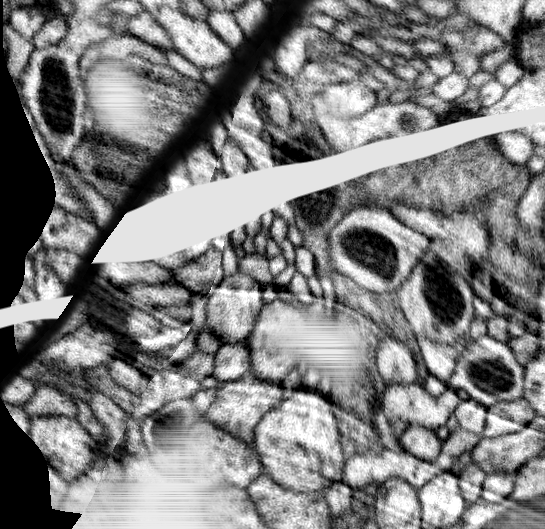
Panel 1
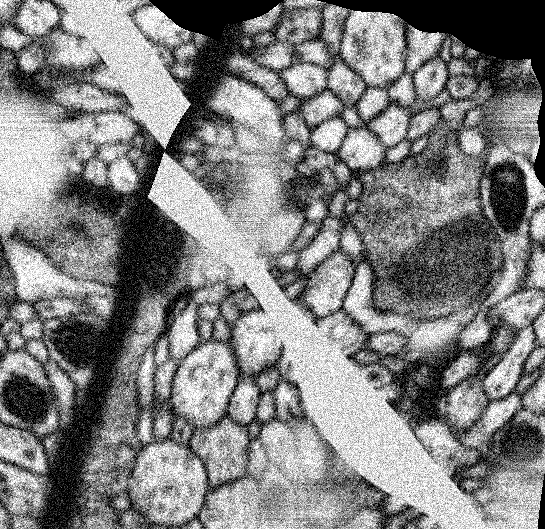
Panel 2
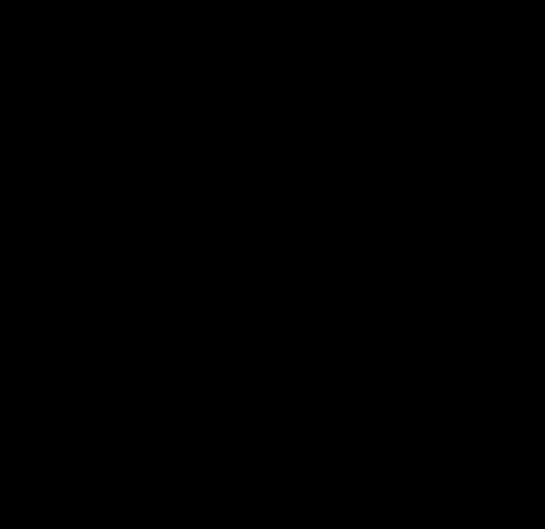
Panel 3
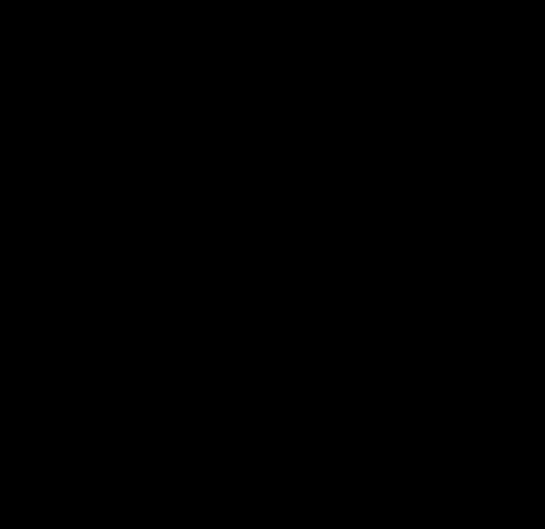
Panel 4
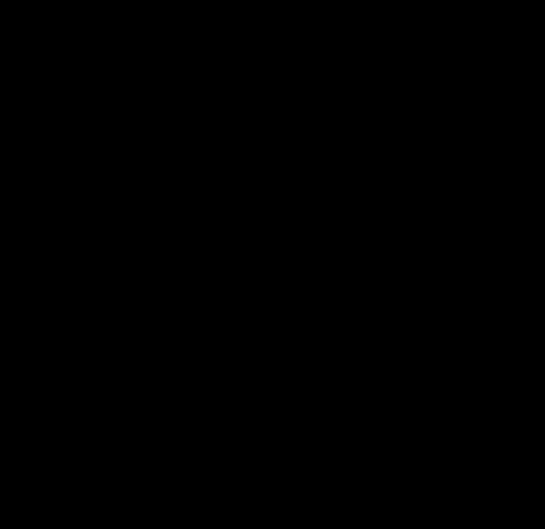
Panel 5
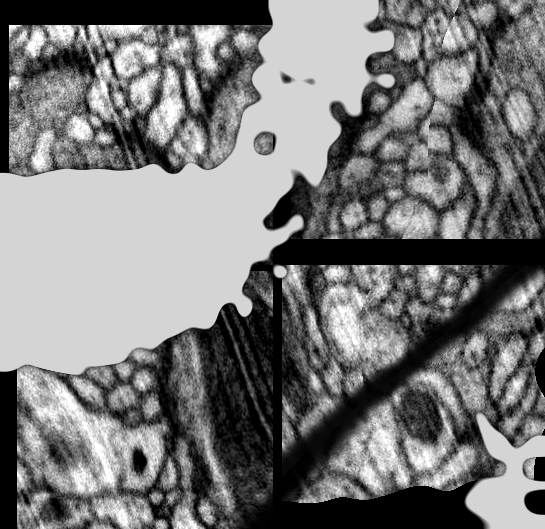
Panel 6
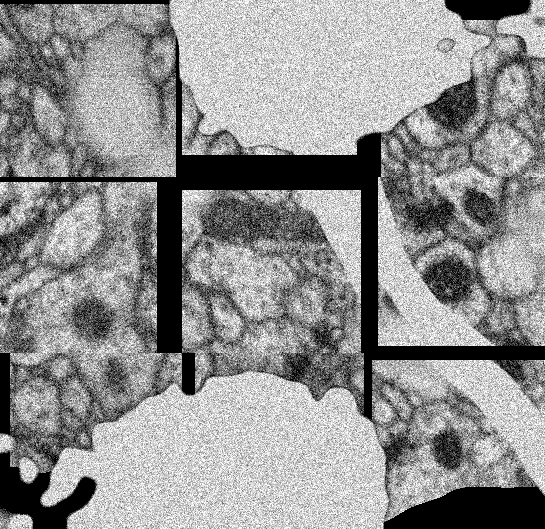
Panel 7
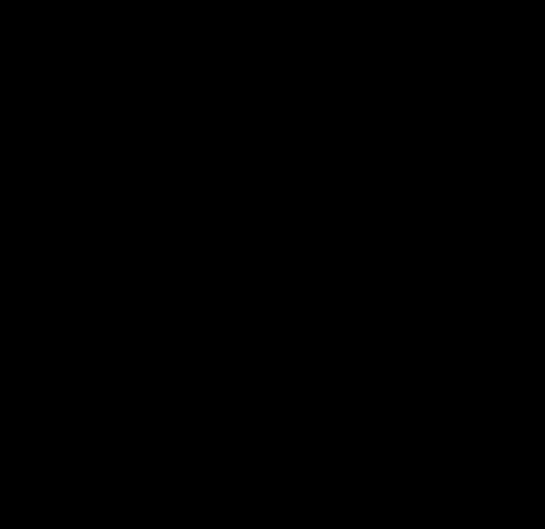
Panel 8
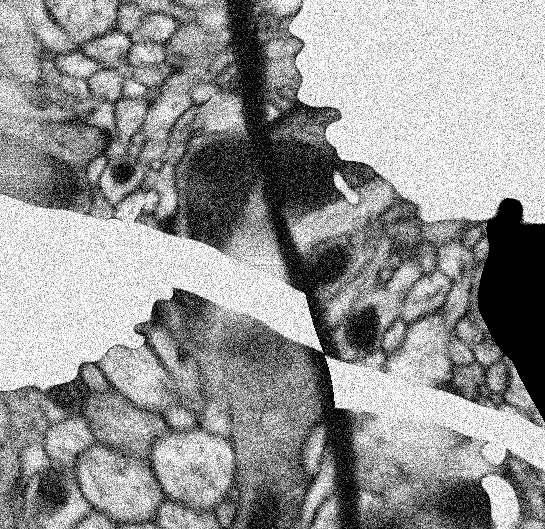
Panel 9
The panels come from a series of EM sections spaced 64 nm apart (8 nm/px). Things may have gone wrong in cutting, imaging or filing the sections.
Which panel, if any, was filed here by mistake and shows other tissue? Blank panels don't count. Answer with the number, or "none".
7

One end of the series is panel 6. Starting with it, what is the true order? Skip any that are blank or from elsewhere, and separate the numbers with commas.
6, 9, 2, 1

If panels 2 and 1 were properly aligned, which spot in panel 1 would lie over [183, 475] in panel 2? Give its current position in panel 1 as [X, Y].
[285, 422]

